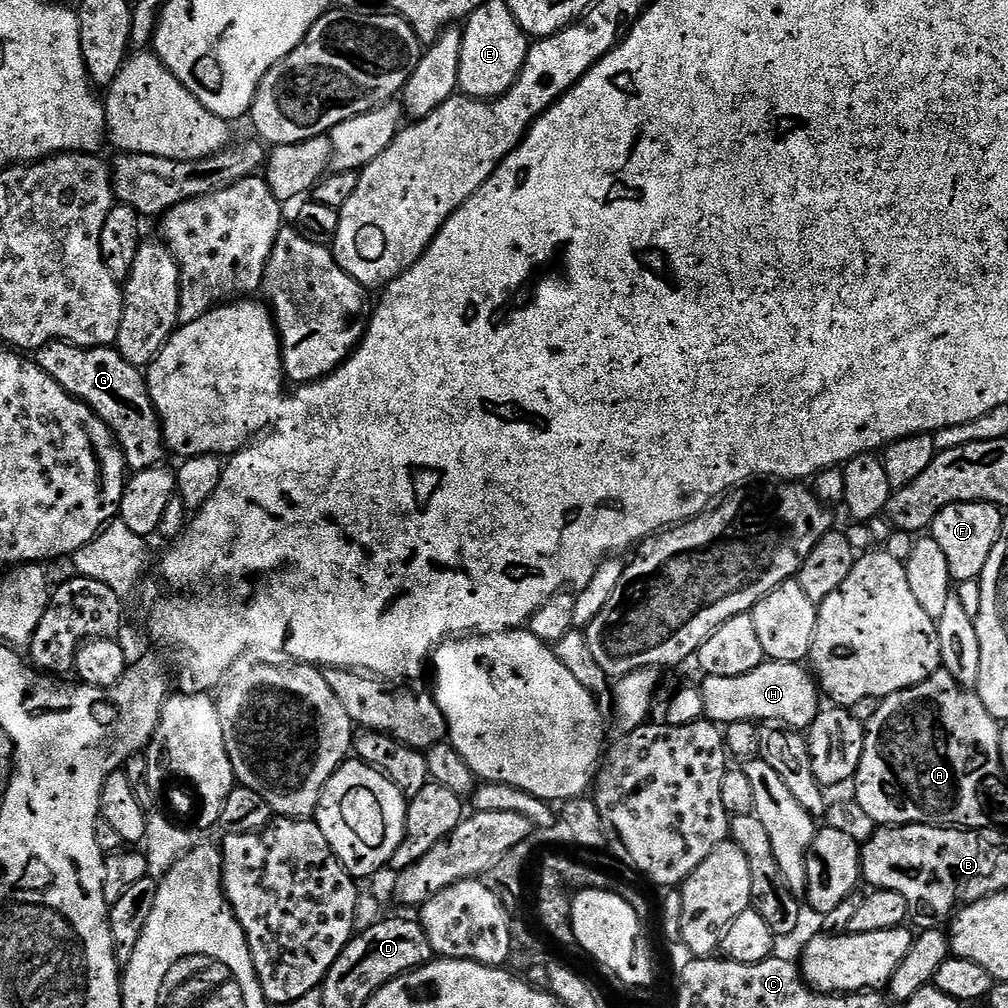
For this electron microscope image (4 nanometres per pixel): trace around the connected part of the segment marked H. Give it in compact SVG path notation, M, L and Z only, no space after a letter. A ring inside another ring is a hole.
M768 660L754 670L738 674L734 678L704 676L701 681L698 689L704 703L704 716L717 726L734 720L751 720L779 722L797 730L808 730L817 714L822 711L821 689L813 673L800 664Z

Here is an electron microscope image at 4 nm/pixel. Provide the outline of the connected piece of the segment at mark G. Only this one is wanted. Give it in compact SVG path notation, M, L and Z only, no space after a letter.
M52 340L49 344L43 344L36 349L34 359L42 371L50 374L50 378L54 378L58 386L62 386L62 390L81 400L109 428L121 454L124 455L125 465L132 472L157 467L163 461L160 459L163 458L164 452L166 453L164 430L160 426L160 415L156 413L156 407L148 397L148 381L145 373L128 362L115 347L79 348L76 344L67 344L65 340Z

